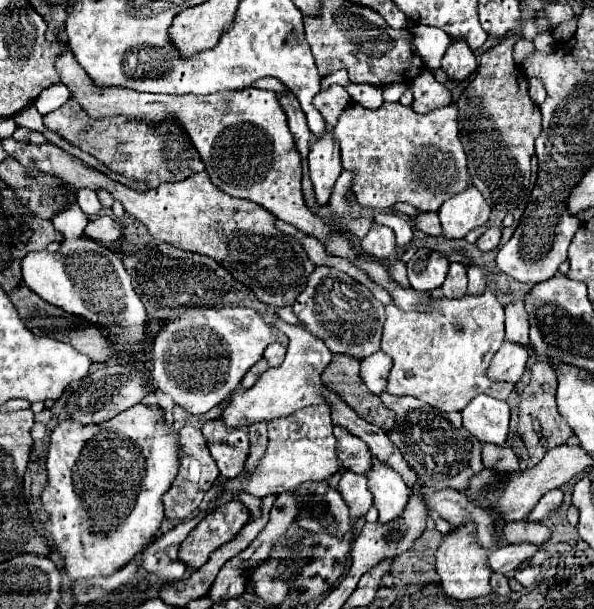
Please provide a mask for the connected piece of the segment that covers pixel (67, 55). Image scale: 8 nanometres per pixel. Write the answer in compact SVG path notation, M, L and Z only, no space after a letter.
M66 50L58 58L58 72L60 72L60 80L70 88L72 98L80 102L80 106L86 110L90 118L102 120L110 116L126 116L126 118L144 120L148 124L160 124L164 120L178 122L186 130L188 138L194 142L194 148L198 150L202 162L206 164L206 172L210 174L210 180L216 188L220 188L222 192L234 198L246 198L260 204L262 208L276 214L284 222L322 240L330 254L356 262L374 282L378 282L392 294L394 304L398 304L398 308L410 310L414 302L420 296L424 296L424 292L416 292L414 288L402 288L396 282L392 282L382 262L376 262L372 258L366 260L366 256L356 254L356 250L352 250L352 244L344 236L330 234L328 222L320 220L306 208L300 188L302 162L294 146L294 138L288 130L286 114L278 102L276 92L260 90L260 88L244 88L232 92L230 90L214 92L208 96L198 96L198 94L172 96L172 94L146 94L146 92L124 90L124 88L100 88L94 86L94 82L90 82L90 76L78 66L70 50Z

